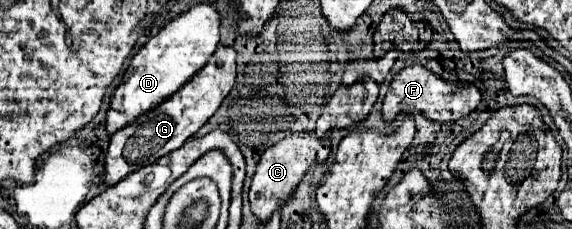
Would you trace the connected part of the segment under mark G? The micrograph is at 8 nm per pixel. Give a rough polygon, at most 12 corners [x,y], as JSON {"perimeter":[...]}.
{"perimeter":[[219,45],[177,93],[111,135],[105,183],[179,149],[235,85]]}

